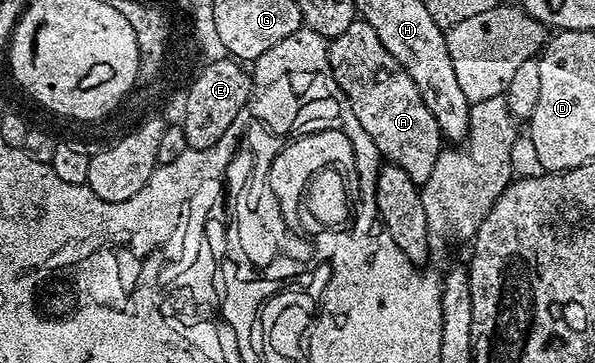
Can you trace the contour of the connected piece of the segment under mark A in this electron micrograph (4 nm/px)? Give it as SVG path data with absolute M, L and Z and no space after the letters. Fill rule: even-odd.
M360 18L347 26L343 34L332 37L327 47L335 82L339 82L351 102L359 126L371 134L371 142L375 142L377 151L388 163L400 166L411 177L411 182L419 186L425 184L427 178L431 178L431 170L435 170L435 162L439 162L443 137L435 114L427 110L427 102L423 102L423 94L419 94L419 86L411 82L411 74L395 62L387 46L379 42L379 34Z

